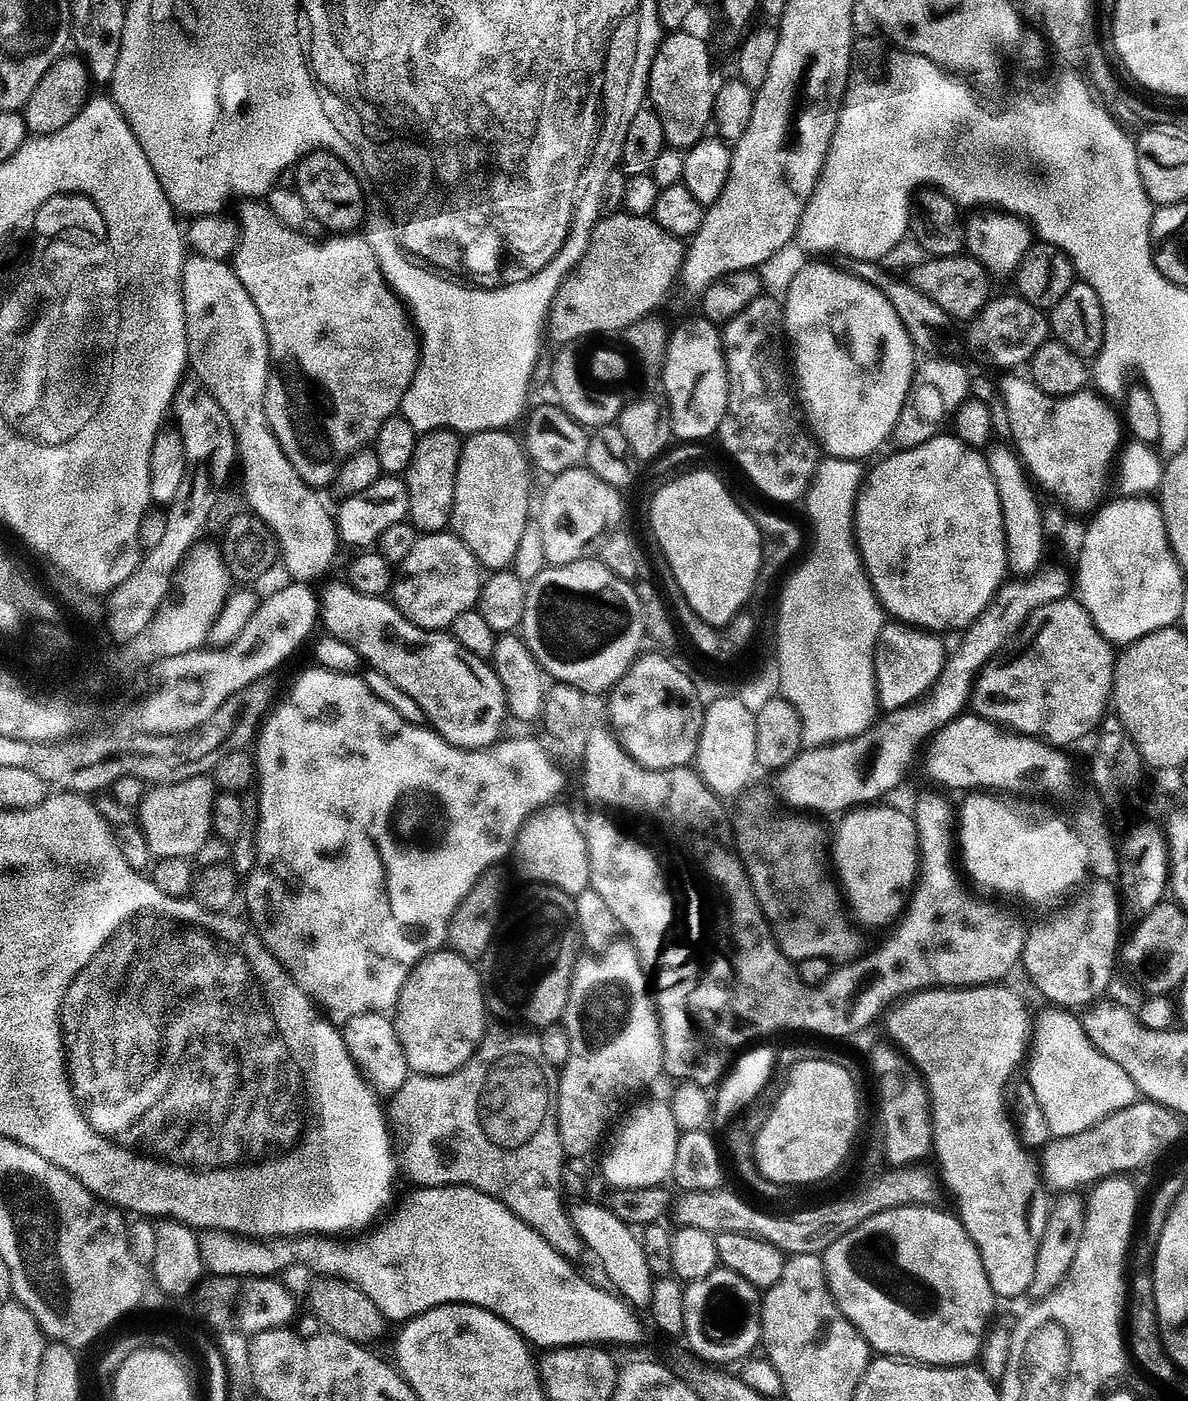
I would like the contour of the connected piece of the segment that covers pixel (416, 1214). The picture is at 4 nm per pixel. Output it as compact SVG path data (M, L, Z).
M452 1185L450 1187L418 1188L414 1191L416 1192L407 1200L404 1210L398 1211L376 1234L370 1238L364 1236L345 1241L345 1245L348 1248L356 1248L356 1252L360 1252L360 1256L364 1256L364 1260L372 1260L372 1268L368 1268L368 1288L360 1288L360 1290L374 1302L374 1306L380 1310L389 1323L407 1323L430 1309L440 1308L442 1305L474 1305L494 1313L524 1337L524 1320L528 1320L528 1308L532 1308L532 1316L536 1316L536 1296L540 1296L540 1300L544 1300L544 1304L548 1304L548 1312L552 1312L552 1300L556 1300L556 1296L560 1296L560 1264L569 1264L570 1262L565 1255L558 1253L554 1247L550 1246L540 1233L516 1217L502 1203L476 1188Z

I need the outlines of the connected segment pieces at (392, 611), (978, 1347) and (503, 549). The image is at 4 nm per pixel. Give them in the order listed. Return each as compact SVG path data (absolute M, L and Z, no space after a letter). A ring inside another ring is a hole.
M334 582L320 594L320 624L329 637L336 638L359 653L365 665L373 664L390 683L408 696L424 714L427 727L454 748L480 751L491 748L501 741L502 730L509 719L507 704L508 691L504 685L497 687L493 673L480 676L479 670L472 666L473 657L466 654L451 633L447 631L427 632L403 618L394 604L378 596L361 595L347 583Z
M936 1206L908 1207L886 1210L885 1213L876 1214L868 1221L863 1221L856 1228L850 1230L844 1236L836 1239L826 1253L828 1289L832 1300L836 1304L839 1315L847 1320L864 1336L873 1353L884 1358L902 1360L913 1364L929 1364L932 1368L959 1368L972 1366L981 1359L986 1343L986 1337L990 1331L988 1323L996 1312L998 1297L994 1286L990 1282L988 1272L984 1268L984 1259L980 1253L980 1247L973 1242L970 1234L965 1230L963 1223L956 1214L951 1211L939 1212Z
M507 431L469 435L459 447L456 476L449 511L451 531L474 553L489 573L507 571L514 565L522 546L516 524L516 478L513 460L523 457L519 439Z

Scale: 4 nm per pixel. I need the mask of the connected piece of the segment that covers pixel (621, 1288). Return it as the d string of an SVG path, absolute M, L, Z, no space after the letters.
M578 1202L578 1205L571 1205L569 1207L570 1222L574 1226L577 1236L583 1242L583 1247L600 1262L607 1278L610 1280L610 1285L623 1299L632 1304L639 1304L638 1302L645 1303L650 1299L651 1289L648 1285L651 1283L652 1278L648 1275L641 1274L641 1271L648 1264L648 1256L643 1244L635 1235L635 1229L624 1221L618 1219L613 1215L607 1207L600 1204L589 1204L585 1202Z

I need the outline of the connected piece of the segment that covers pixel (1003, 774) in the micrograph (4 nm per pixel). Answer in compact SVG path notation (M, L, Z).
M962 714L927 741L920 762L923 762L927 776L934 783L948 790L1018 792L1025 788L1027 782L1029 785L1038 769L1044 766L1040 764L1040 754L1038 754L1038 746L1042 742L1032 737L1018 736L1004 731L999 725L991 724L975 714Z

